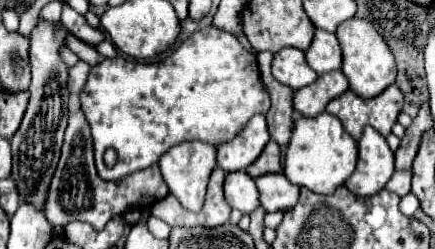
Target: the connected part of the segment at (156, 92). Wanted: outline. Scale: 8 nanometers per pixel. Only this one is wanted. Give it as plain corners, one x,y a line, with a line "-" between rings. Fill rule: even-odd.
207,26
195,32
173,54
155,64
131,62
123,56
115,60
103,60
91,68
81,96
81,108
91,124
97,172
105,180
117,180
131,172
145,170
151,164
157,164
161,154
165,154
171,146
181,142
199,140
211,146
229,142
247,126
255,114
267,114
269,104
269,94
261,84
257,58
247,52
233,34
215,26
-
107,148
117,152
117,162
113,168
107,168
103,162

